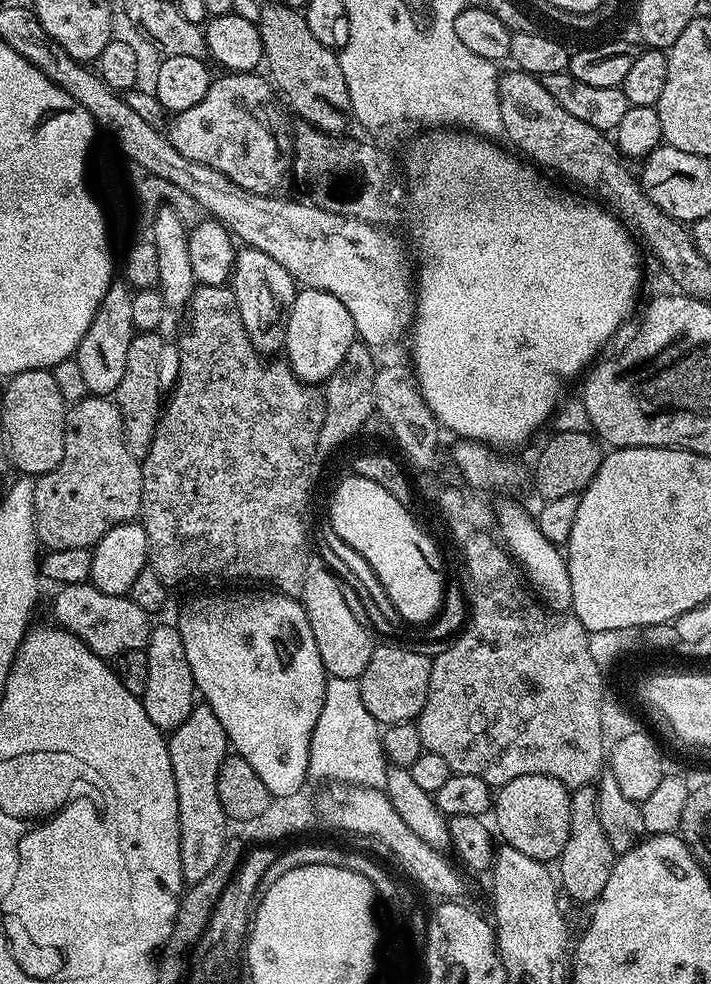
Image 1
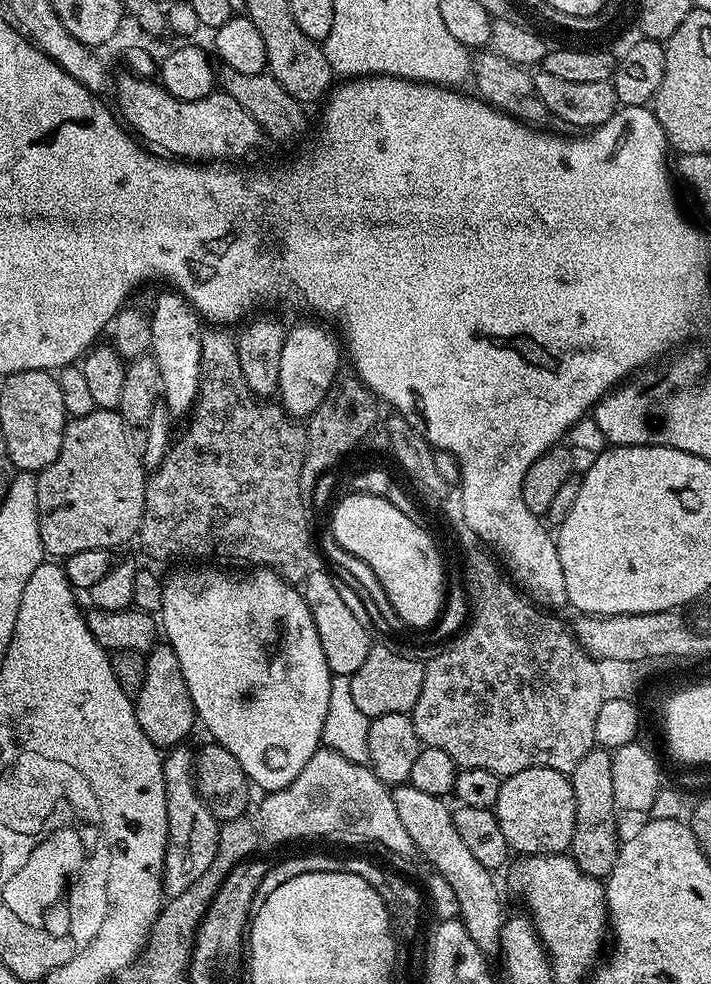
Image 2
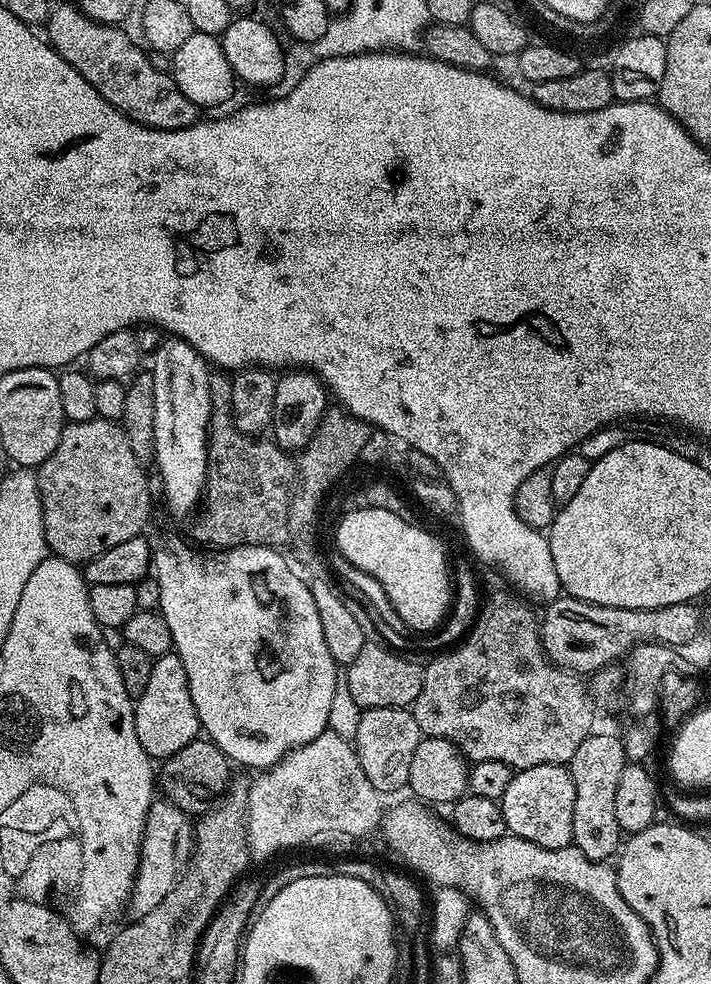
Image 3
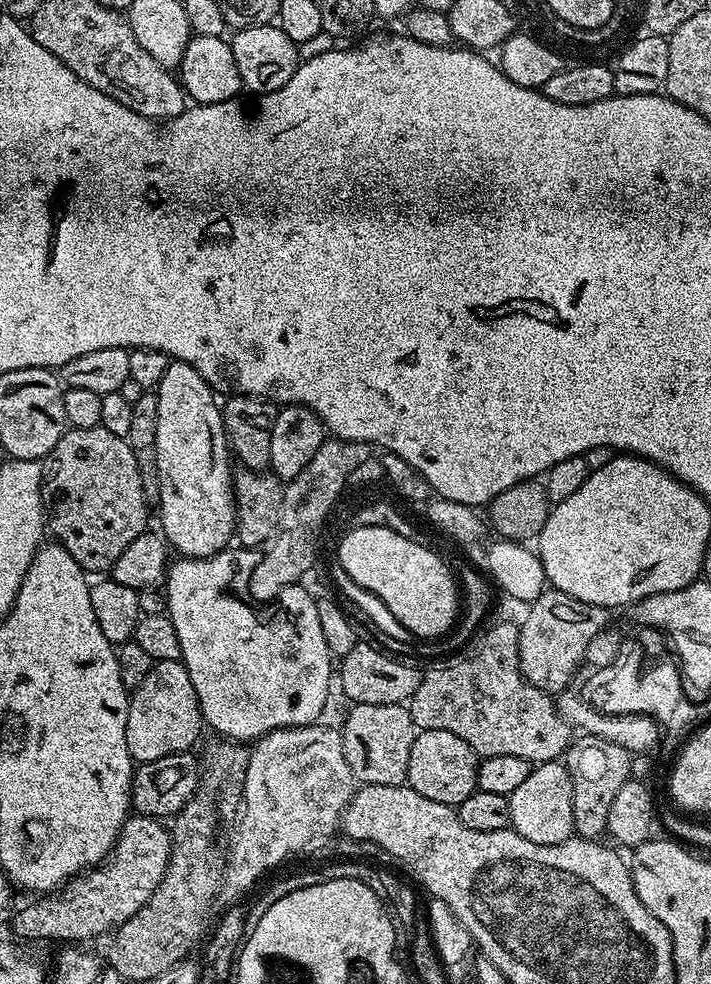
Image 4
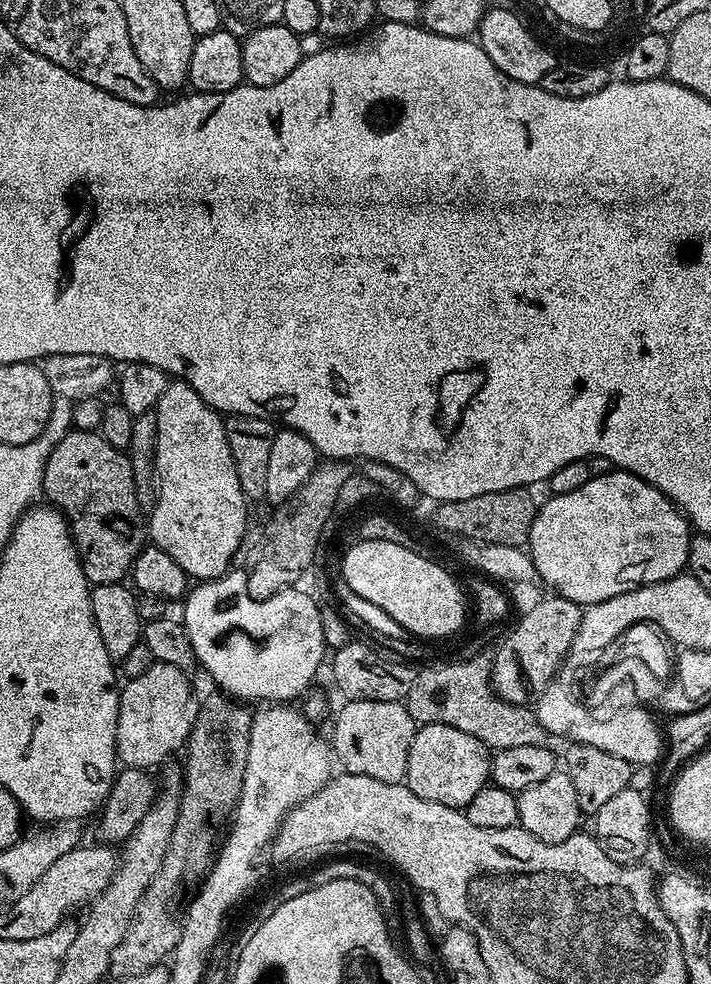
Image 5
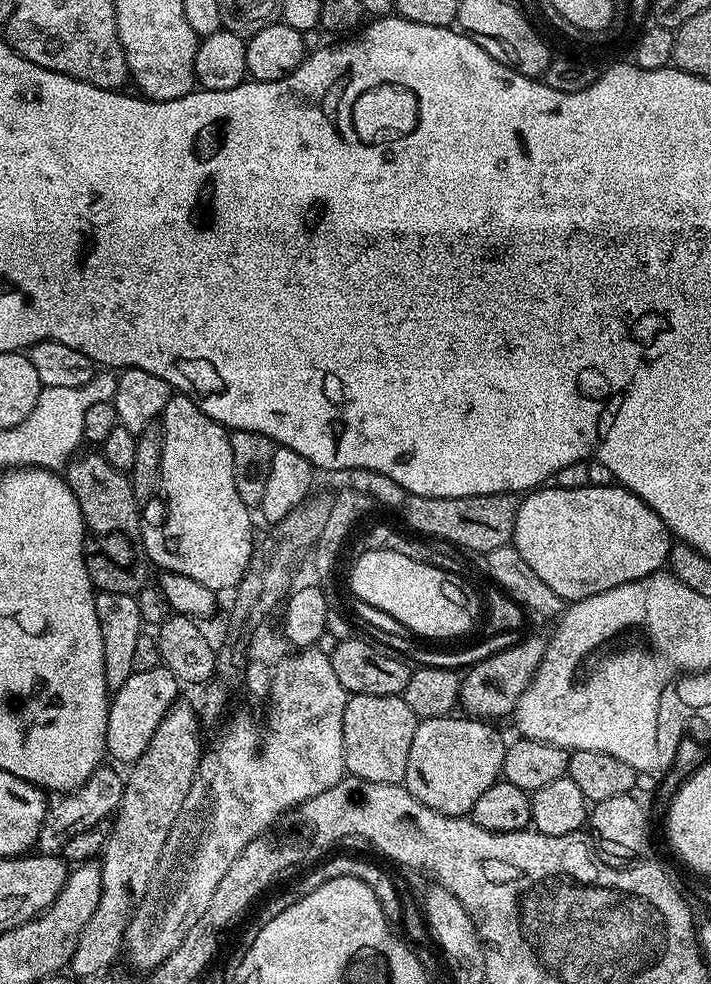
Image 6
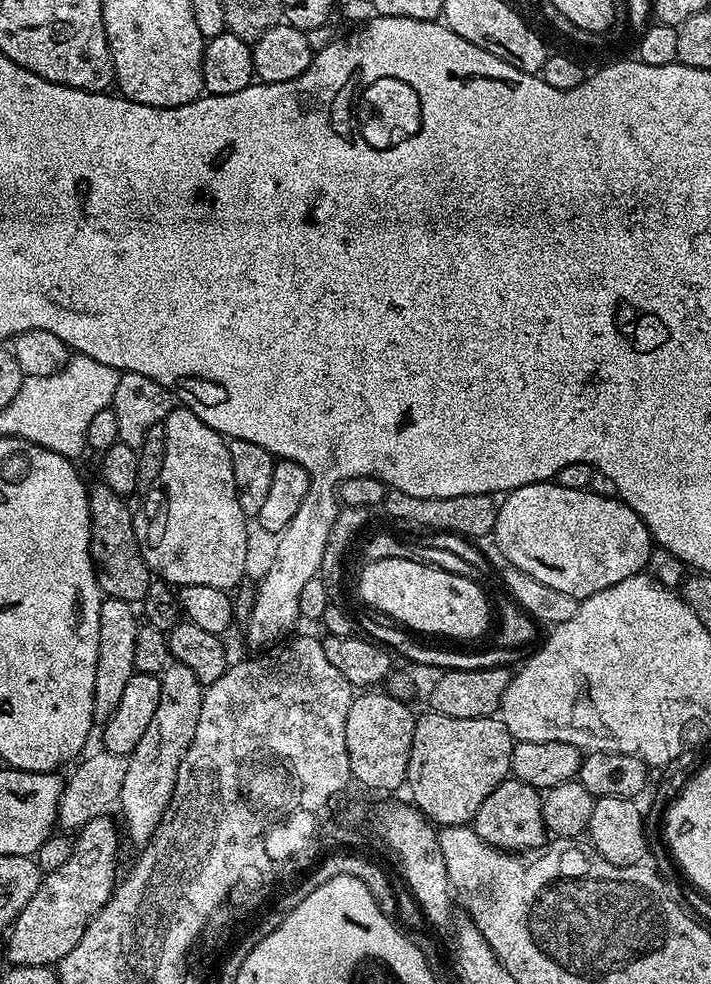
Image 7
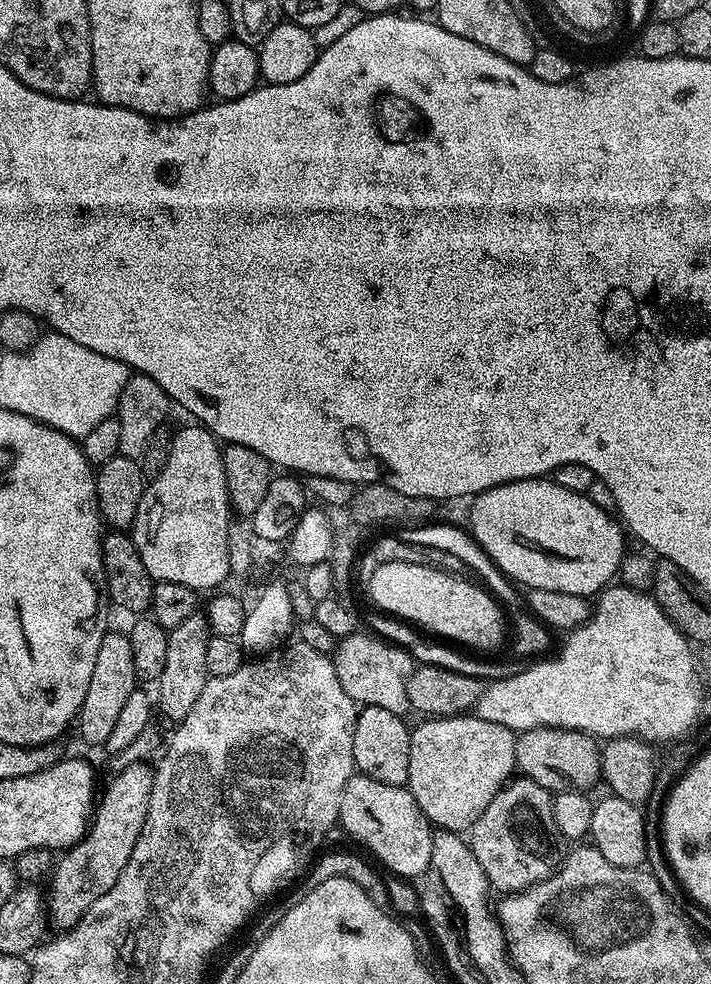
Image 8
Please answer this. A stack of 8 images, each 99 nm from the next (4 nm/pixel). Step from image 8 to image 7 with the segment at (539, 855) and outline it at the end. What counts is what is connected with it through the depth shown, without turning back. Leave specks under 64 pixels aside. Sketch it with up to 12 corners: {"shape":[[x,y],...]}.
{"shape":[[515,778],[482,802],[484,844],[513,854],[550,836],[541,793]]}

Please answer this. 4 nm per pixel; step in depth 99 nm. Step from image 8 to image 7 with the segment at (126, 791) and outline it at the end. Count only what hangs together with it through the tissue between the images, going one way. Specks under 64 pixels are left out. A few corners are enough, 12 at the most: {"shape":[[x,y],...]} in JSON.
{"shape":[[122,832],[75,833],[7,933],[9,965],[56,966],[118,883]]}

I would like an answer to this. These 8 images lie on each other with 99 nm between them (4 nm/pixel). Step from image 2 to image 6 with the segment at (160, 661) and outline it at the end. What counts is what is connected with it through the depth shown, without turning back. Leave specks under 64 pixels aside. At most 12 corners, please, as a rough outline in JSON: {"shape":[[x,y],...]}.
{"shape":[[166,667],[111,693],[106,752],[131,766],[177,703]]}

